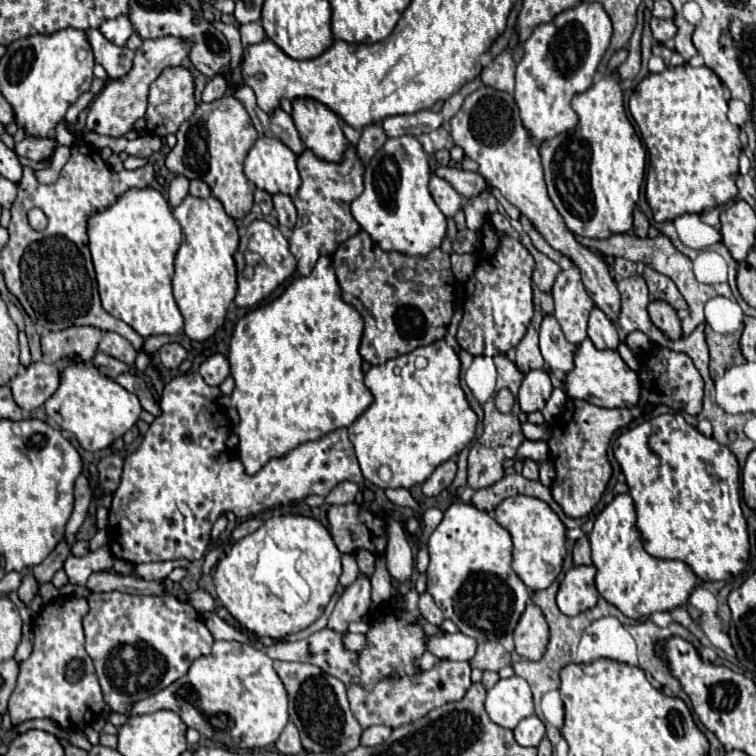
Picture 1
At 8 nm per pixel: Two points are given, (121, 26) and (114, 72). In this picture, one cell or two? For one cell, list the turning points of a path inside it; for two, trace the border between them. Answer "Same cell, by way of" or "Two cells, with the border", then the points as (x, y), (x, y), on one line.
Two cells, with the border (99, 29), (101, 31), (101, 34), (103, 34), (103, 36), (107, 38), (109, 42), (113, 42), (113, 44), (116, 44), (117, 46), (127, 45)

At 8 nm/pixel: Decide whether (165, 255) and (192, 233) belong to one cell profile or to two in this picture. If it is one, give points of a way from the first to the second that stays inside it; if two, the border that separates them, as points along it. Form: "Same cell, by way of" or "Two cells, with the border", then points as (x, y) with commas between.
Two cells, with the border (172, 208), (173, 216), (181, 225), (183, 237), (175, 258), (174, 276), (172, 279), (173, 296), (184, 320), (182, 333)

